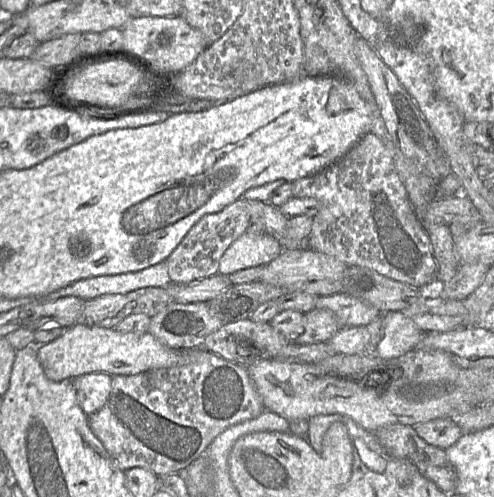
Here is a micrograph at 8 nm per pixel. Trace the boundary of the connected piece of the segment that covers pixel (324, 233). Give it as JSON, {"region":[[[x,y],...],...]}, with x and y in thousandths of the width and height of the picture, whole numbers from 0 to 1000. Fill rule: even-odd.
{"region":[[[755,266],[739,270],[692,318],[630,354],[589,366],[595,398],[638,398],[648,421],[634,435],[628,501],[674,515],[704,533],[751,539],[791,561],[854,579],[885,559],[885,527],[872,481],[842,435],[804,348],[794,312]]]}

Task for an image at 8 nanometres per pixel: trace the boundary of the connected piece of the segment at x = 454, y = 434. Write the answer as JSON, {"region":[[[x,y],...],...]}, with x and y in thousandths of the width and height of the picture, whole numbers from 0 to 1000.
{"region":[[[883,841],[838,857],[844,873],[866,893],[899,907],[939,873],[915,841]]]}

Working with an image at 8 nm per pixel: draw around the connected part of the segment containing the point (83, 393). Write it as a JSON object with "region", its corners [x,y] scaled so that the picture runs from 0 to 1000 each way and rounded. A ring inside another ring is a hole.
{"region":[[[180,751],[148,763],[158,813],[174,835],[194,831],[217,809],[227,759],[217,751]]]}

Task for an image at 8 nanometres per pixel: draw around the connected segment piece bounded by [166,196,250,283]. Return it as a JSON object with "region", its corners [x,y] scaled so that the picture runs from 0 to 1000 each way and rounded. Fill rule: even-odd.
{"region":[[[492,394],[447,425],[413,433],[374,473],[336,521],[348,569],[379,569],[441,549],[445,519],[455,503],[500,461],[506,433]]]}

